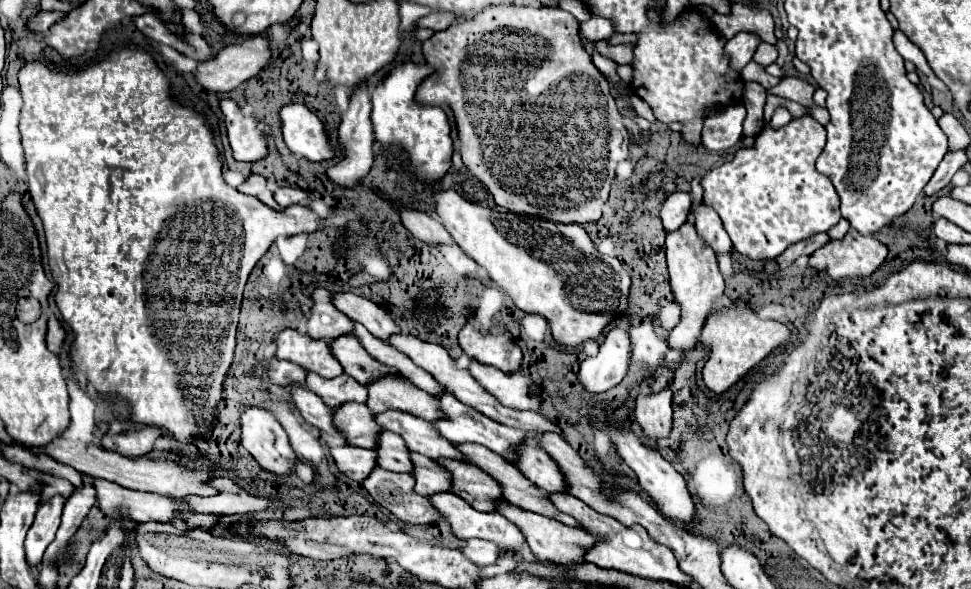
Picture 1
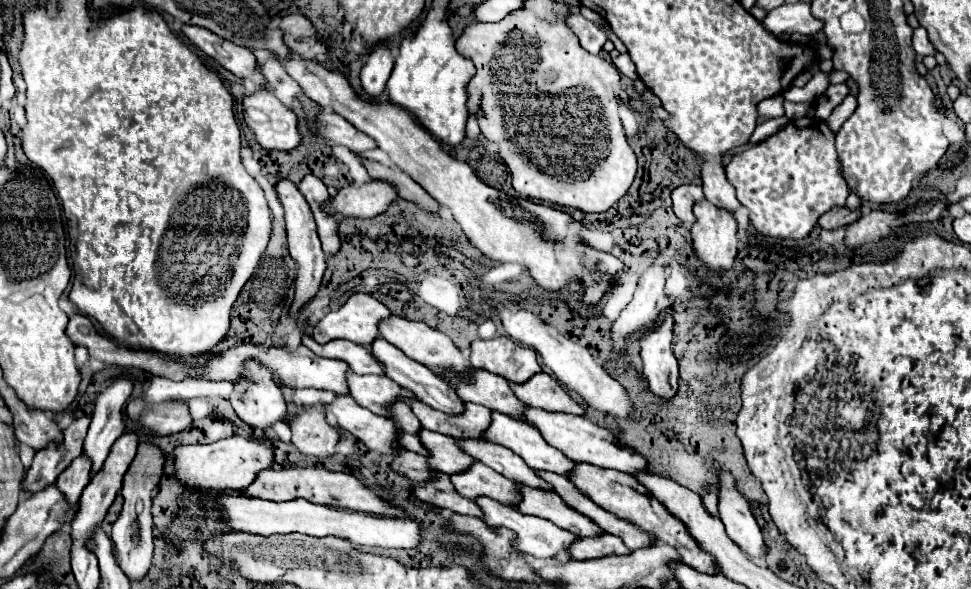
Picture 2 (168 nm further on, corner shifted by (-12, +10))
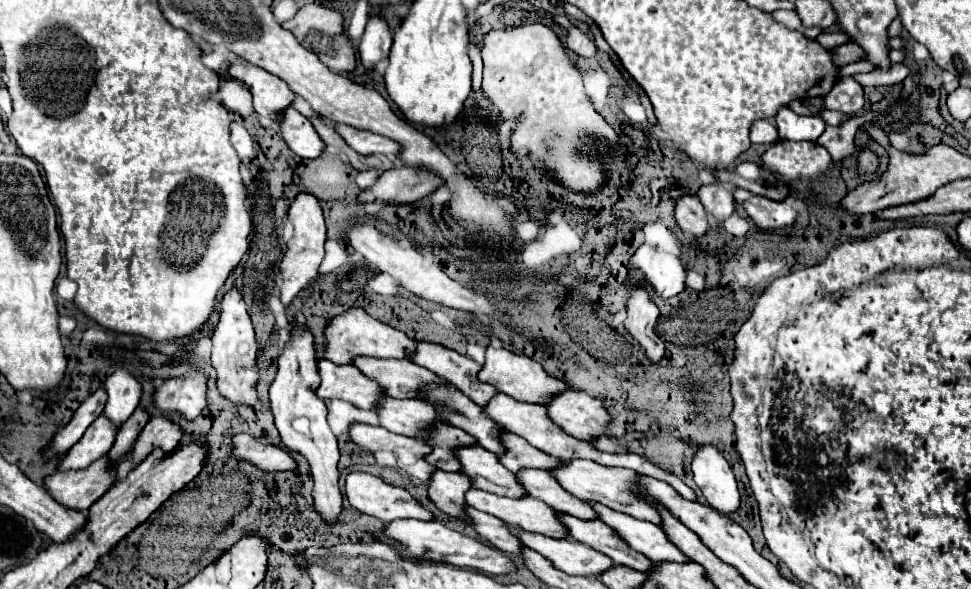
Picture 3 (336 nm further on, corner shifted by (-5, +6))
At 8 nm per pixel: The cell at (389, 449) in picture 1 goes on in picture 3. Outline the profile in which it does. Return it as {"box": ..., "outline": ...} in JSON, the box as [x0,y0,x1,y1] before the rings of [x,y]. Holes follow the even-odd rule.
{"box":[455,446,525,496],"outline":[[[463,446],[455,450],[455,456],[461,464],[461,474],[467,476],[473,486],[501,496],[525,496],[515,474],[509,472],[493,452],[481,446]]]}

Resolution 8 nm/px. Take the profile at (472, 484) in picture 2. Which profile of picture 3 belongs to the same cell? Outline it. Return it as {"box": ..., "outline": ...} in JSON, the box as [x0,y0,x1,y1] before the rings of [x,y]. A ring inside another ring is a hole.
{"box":[465,488,567,538],"outline":[[[469,488],[465,492],[465,500],[469,506],[477,510],[493,514],[509,524],[527,528],[529,532],[541,532],[553,538],[567,536],[565,526],[561,526],[561,522],[555,516],[555,510],[547,504],[541,504],[541,500],[533,500],[531,496],[507,498],[479,488]]]}

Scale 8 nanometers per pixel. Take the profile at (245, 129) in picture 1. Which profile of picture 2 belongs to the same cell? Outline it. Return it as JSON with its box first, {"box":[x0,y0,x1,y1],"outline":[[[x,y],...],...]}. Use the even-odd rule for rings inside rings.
{"box":[244,90,302,150],"outline":[[[268,90],[244,98],[244,118],[266,150],[292,150],[302,142],[298,116]]]}

